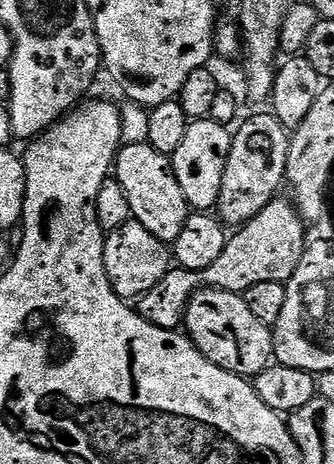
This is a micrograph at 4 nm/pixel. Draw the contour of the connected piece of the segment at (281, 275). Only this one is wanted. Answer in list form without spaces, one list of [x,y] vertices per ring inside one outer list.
[[[272,199],[258,215],[237,227],[225,239],[222,254],[218,254],[218,259],[212,265],[206,266],[204,272],[173,267],[160,279],[158,286],[150,286],[146,294],[138,297],[134,307],[142,318],[146,318],[146,322],[159,328],[176,330],[181,327],[182,313],[188,300],[203,287],[242,294],[250,290],[250,286],[258,286],[262,282],[287,285],[294,270],[298,270],[298,262],[302,262],[304,257],[304,228],[305,223],[300,219],[291,199]]]

